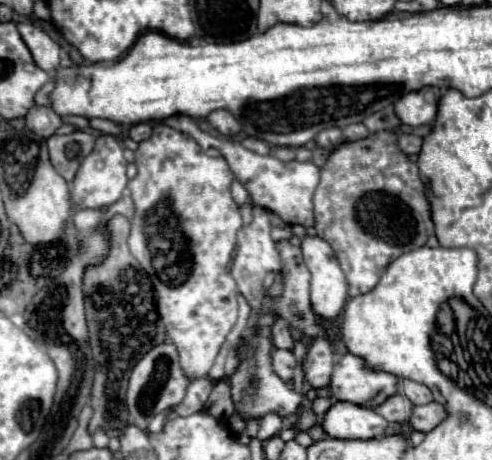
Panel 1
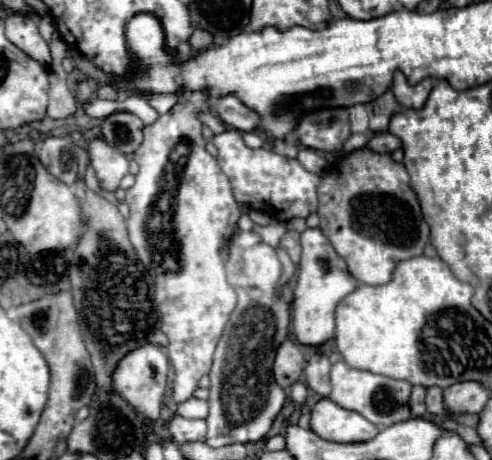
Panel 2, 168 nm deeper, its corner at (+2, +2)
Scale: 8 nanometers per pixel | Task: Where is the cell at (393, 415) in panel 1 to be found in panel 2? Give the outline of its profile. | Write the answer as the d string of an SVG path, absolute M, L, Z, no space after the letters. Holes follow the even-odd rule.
M413 386L411 396L409 396L409 408L411 408L411 416L413 416L413 418L425 414L423 398L425 398L425 388L423 388L423 386Z

